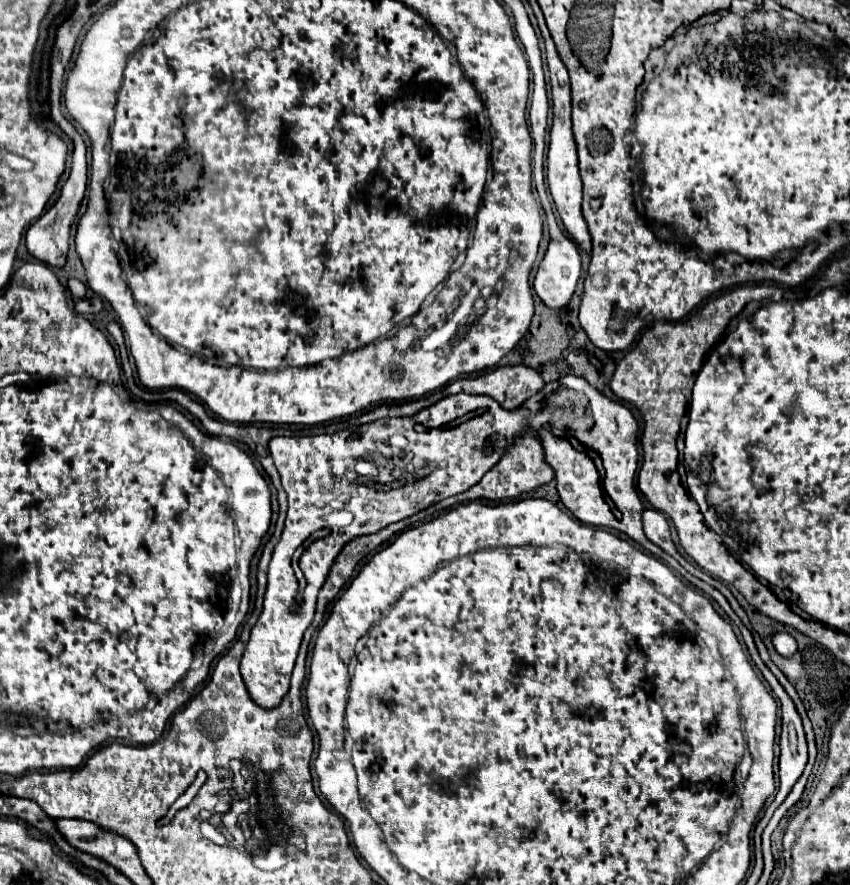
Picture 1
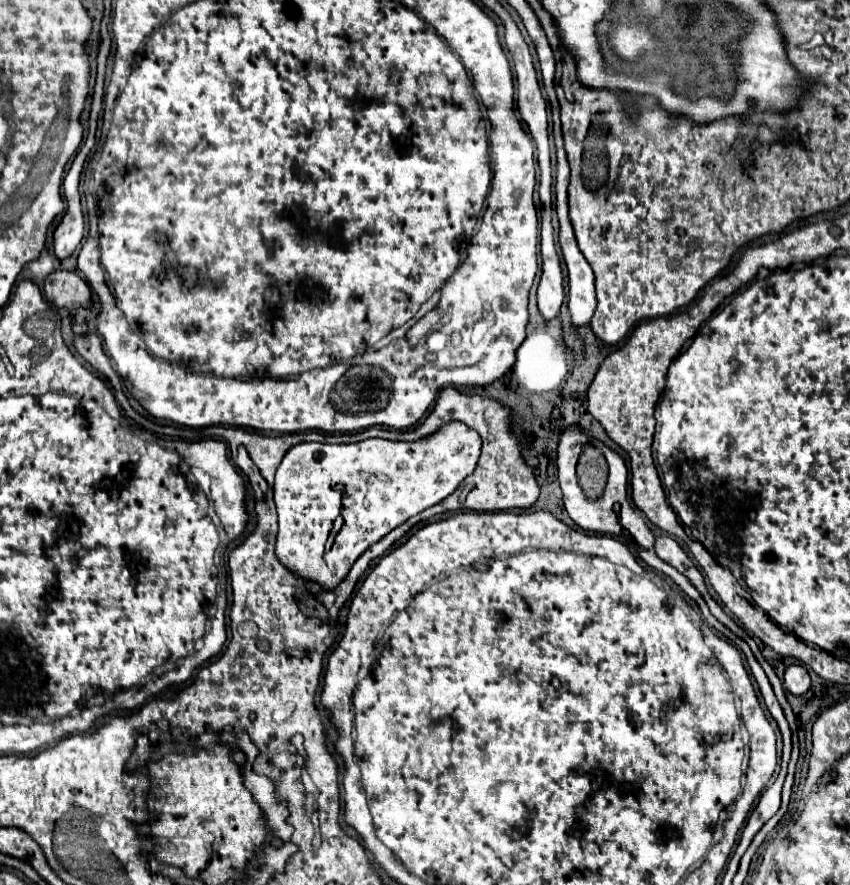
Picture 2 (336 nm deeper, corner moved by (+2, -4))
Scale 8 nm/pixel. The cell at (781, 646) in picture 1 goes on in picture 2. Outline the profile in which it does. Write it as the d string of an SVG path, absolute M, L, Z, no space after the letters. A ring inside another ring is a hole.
M788 666L784 674L784 684L786 690L794 696L804 696L810 690L810 676L804 666Z

